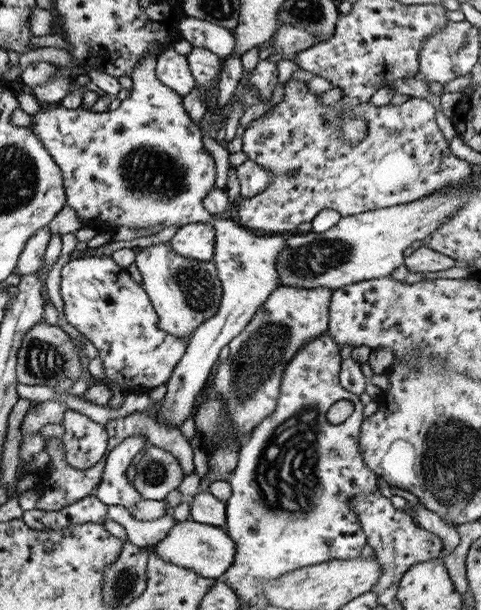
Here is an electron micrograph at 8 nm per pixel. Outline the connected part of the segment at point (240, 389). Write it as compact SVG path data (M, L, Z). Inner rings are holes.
M279 286L271 293L271 296L267 299L267 301L263 303L263 307L261 307L261 309L259 309L259 311L253 315L251 322L228 344L230 348L229 357L227 357L225 361L219 361L214 367L212 374L215 377L209 380L209 383L211 383L211 389L208 388L207 392L208 397L221 397L224 400L226 409L228 410L228 432L232 432L232 435L236 438L238 443L245 432L252 431L268 414L271 414L275 410L275 407L277 406L277 399L280 393L281 376L284 373L284 368L287 366L287 363L291 360L291 357L312 338L317 338L319 335L325 335L324 332L328 331L328 314L330 313L329 303L331 303L333 291L333 289L327 287L308 289L299 288L296 286Z

